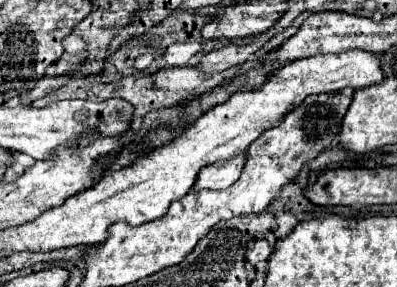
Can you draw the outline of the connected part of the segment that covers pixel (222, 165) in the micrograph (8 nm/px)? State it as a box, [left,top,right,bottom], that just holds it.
[193,152,247,190]

